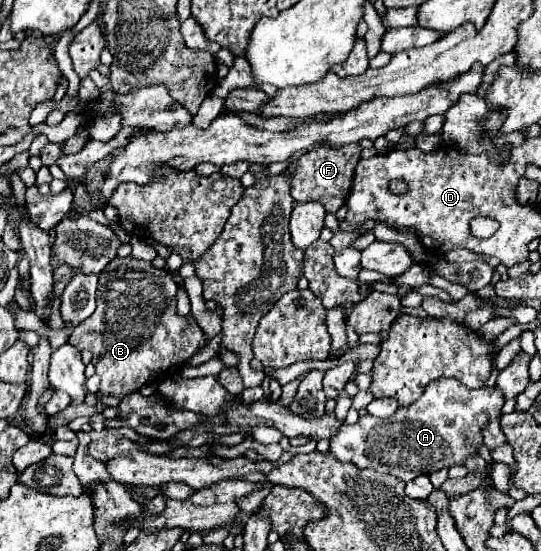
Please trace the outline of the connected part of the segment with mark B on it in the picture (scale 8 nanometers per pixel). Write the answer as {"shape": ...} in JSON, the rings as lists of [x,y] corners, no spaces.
{"shape":[[[113,258],[99,274],[97,310],[79,324],[69,342],[79,350],[93,352],[93,364],[101,378],[99,392],[103,396],[121,398],[139,390],[147,382],[159,382],[179,372],[185,362],[205,348],[207,336],[193,314],[179,316],[175,308],[177,284],[165,270],[157,270],[151,262]]]}

